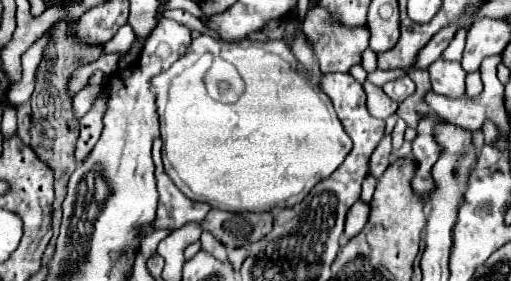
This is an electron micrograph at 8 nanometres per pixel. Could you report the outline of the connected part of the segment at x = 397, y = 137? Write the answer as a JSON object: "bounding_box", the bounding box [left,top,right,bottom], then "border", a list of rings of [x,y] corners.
{"bounding_box":[391,118,407,151],"border":[[[399,118],[393,129],[393,132],[391,133],[392,145],[394,145],[394,151],[396,151],[396,149],[398,149],[400,145],[403,145],[404,133],[406,128],[407,128],[407,125],[405,121]]]}

